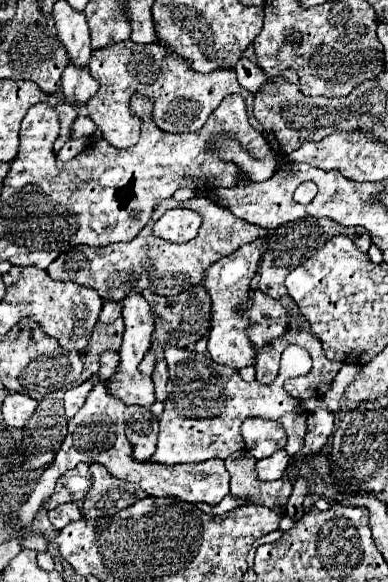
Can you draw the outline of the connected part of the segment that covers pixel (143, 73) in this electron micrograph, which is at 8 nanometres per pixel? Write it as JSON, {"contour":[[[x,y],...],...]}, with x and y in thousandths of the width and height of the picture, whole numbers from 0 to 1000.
{"contour":[[[338,67],[245,84],[229,105],[235,129],[260,143],[255,156],[224,174],[229,201],[265,225],[265,239],[302,256],[327,256],[358,242],[358,204],[343,204],[332,194],[332,167],[343,160],[379,163],[399,174],[399,211],[415,225],[430,229],[492,229],[513,225],[539,198],[559,187],[580,163],[611,160],[631,170],[642,187],[642,211],[673,225],[673,211],[652,201],[652,160],[637,160],[606,132],[601,115],[570,115],[544,125],[508,125],[492,119],[482,101],[456,98],[430,81],[405,74],[353,77]]]}

